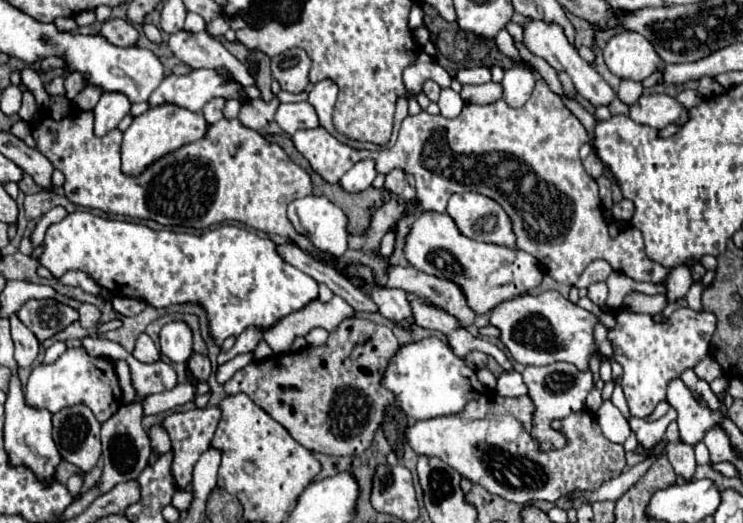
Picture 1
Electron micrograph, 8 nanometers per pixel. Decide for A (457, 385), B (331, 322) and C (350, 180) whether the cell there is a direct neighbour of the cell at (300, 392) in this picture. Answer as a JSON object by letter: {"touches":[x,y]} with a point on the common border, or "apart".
{"A":{"touches":[386,371]},"B":{"touches":[340,323]},"C":"apart"}

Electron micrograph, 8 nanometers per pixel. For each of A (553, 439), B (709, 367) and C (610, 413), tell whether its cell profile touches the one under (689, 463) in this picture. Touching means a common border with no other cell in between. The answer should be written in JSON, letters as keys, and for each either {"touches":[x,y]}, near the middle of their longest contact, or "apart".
{"A":"apart","B":"apart","C":"apart"}

